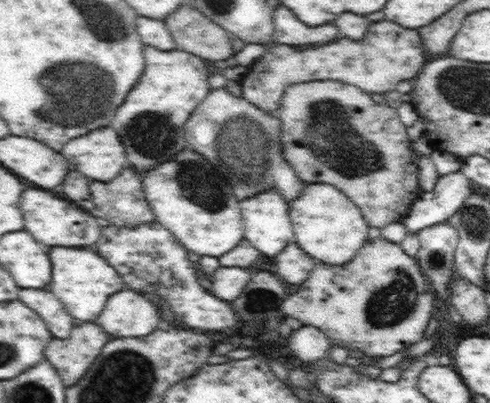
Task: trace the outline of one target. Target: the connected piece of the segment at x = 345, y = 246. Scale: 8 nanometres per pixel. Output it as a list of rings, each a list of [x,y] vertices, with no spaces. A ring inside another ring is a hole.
[[[305,183],[299,196],[289,202],[289,217],[295,232],[295,242],[316,260],[330,265],[347,263],[368,238],[366,219],[362,211],[330,183]]]

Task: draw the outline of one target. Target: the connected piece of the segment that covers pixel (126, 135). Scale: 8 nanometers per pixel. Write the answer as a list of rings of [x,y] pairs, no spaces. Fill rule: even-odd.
[[[145,45],[144,51],[145,68],[110,122],[125,146],[128,165],[134,165],[140,172],[162,160],[170,160],[188,146],[185,122],[211,90],[209,62],[202,57],[180,49],[160,50],[152,45]]]

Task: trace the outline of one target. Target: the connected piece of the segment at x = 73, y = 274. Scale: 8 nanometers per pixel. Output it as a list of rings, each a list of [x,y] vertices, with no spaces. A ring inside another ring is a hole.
[[[49,248],[51,279],[48,290],[52,290],[66,307],[66,312],[77,322],[93,321],[105,308],[106,301],[119,290],[126,288],[122,275],[100,253],[92,248]]]

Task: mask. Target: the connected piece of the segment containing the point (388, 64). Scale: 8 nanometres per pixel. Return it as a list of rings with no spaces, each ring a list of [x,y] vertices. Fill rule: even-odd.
[[[385,18],[372,23],[360,41],[340,37],[326,44],[302,48],[275,44],[240,76],[241,94],[252,105],[266,112],[281,106],[282,94],[290,83],[297,85],[299,82],[334,79],[358,86],[366,94],[386,94],[386,91],[396,89],[401,80],[413,80],[431,59],[421,41],[414,29],[406,29]]]

